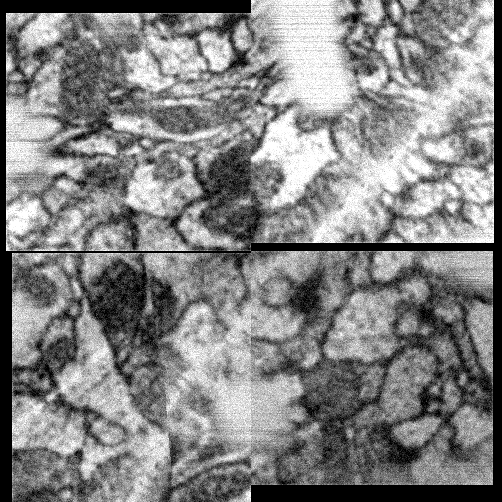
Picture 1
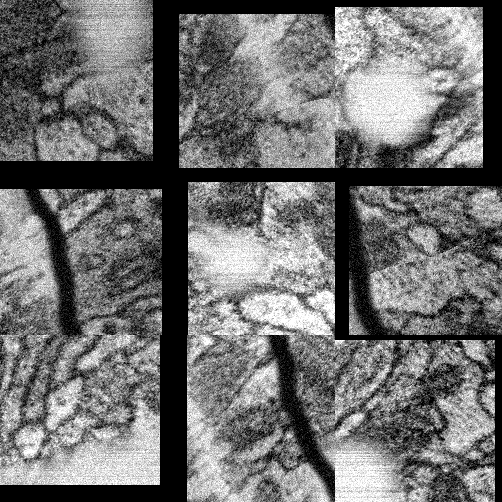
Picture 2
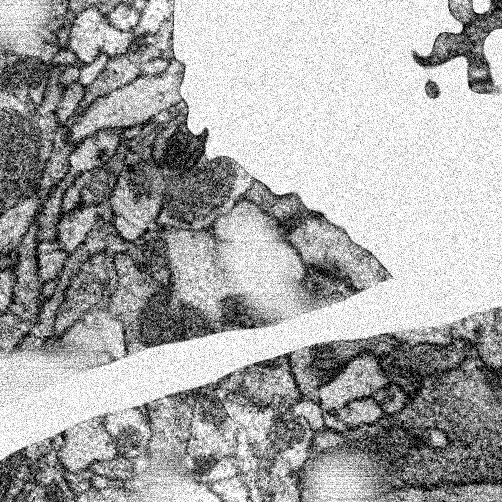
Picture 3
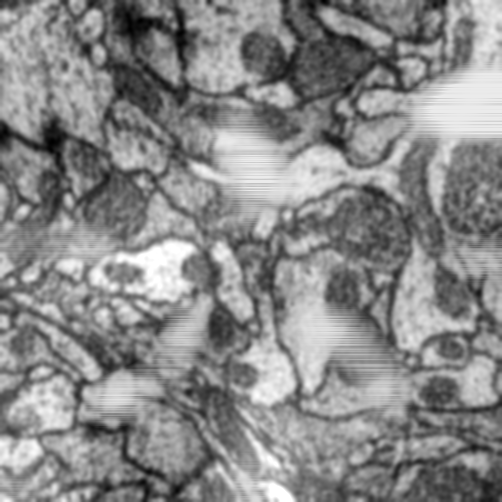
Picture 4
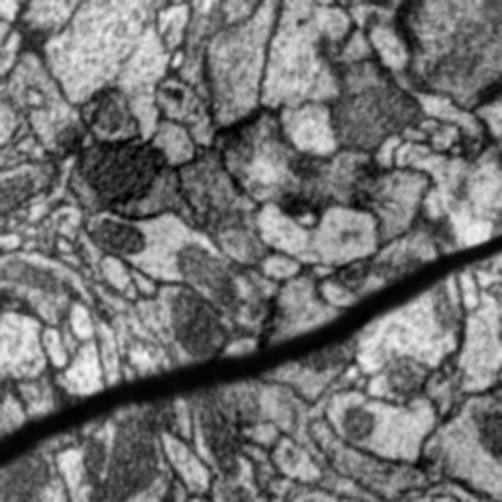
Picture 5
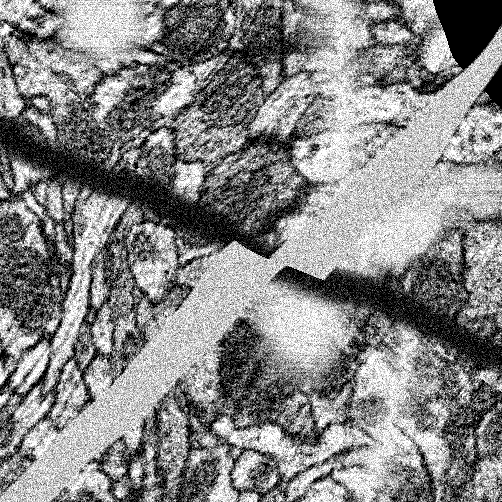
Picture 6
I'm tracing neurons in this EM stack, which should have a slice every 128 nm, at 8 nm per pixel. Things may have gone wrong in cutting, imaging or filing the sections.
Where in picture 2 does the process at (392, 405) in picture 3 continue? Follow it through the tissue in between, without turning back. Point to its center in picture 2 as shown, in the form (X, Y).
(71, 216)

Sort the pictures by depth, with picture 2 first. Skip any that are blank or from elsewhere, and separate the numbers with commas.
2, 3, 6, 1, 5, 4

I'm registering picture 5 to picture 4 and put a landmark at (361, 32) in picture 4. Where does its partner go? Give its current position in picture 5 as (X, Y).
(420, 88)

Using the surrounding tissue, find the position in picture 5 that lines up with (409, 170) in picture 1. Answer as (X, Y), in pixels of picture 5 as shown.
(159, 132)

